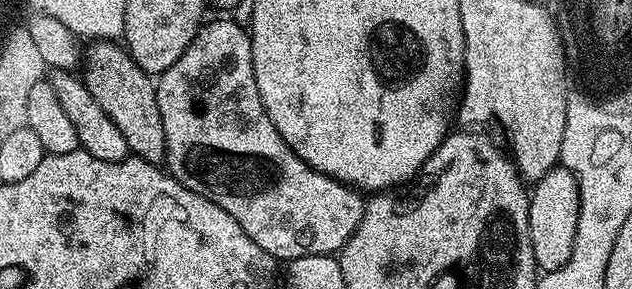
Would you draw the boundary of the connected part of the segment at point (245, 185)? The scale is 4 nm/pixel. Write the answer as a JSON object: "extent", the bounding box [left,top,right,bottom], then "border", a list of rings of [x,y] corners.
{"extent":[155,16,366,260],"border":[[[217,16],[214,22],[206,21],[197,35],[191,40],[191,44],[167,72],[163,72],[155,82],[157,87],[157,103],[159,104],[159,116],[163,118],[163,136],[165,137],[165,160],[164,165],[168,173],[179,184],[183,184],[191,192],[219,204],[237,221],[239,228],[255,240],[263,252],[270,254],[272,258],[278,260],[292,260],[302,258],[308,254],[332,254],[336,255],[347,244],[347,240],[355,232],[355,228],[361,223],[361,217],[365,211],[366,199],[362,197],[353,187],[345,185],[343,182],[336,182],[331,176],[323,172],[313,170],[295,153],[289,145],[282,140],[275,124],[271,124],[271,116],[263,108],[263,100],[259,96],[259,84],[255,84],[255,72],[253,71],[253,61],[251,60],[251,40],[250,31],[245,30],[237,22],[232,22],[229,16]]]}

